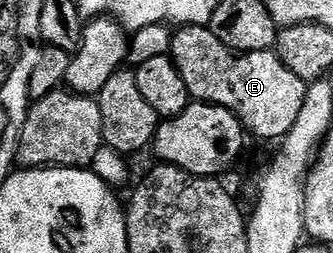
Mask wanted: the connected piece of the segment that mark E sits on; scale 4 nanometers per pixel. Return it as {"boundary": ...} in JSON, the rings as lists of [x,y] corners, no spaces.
{"boundary":[[[191,24],[179,27],[174,32],[174,41],[170,43],[168,55],[173,60],[176,70],[180,70],[180,78],[184,78],[184,86],[188,86],[195,101],[224,106],[241,122],[251,137],[254,135],[262,140],[281,141],[300,114],[300,106],[304,104],[306,97],[307,81],[296,78],[296,74],[292,74],[292,70],[288,70],[288,66],[280,62],[278,53],[273,50],[235,54],[218,41],[216,34],[212,34],[208,26]]]}

